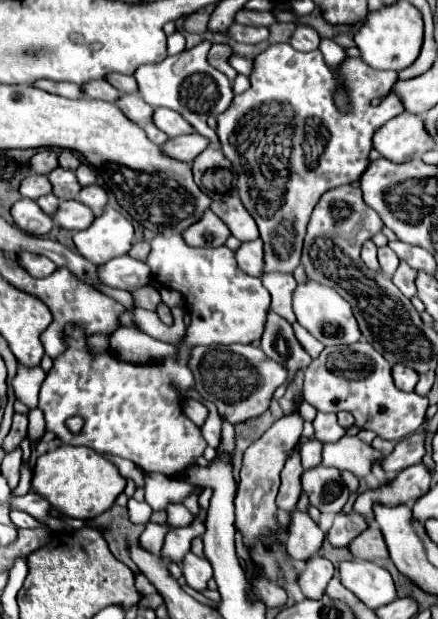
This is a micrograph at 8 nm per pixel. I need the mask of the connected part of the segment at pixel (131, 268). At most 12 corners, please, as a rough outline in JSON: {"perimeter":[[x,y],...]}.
{"perimeter":[[119,256],[99,268],[111,288],[135,292],[151,282],[141,260]]}

